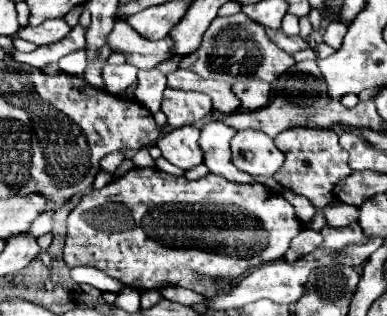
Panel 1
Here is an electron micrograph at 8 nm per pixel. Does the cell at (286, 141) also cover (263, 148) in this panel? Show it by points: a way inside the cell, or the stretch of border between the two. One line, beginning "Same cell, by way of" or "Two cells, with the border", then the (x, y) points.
Two cells, with the border (274, 139), (277, 148), (285, 155), (281, 172), (276, 173), (274, 177)

